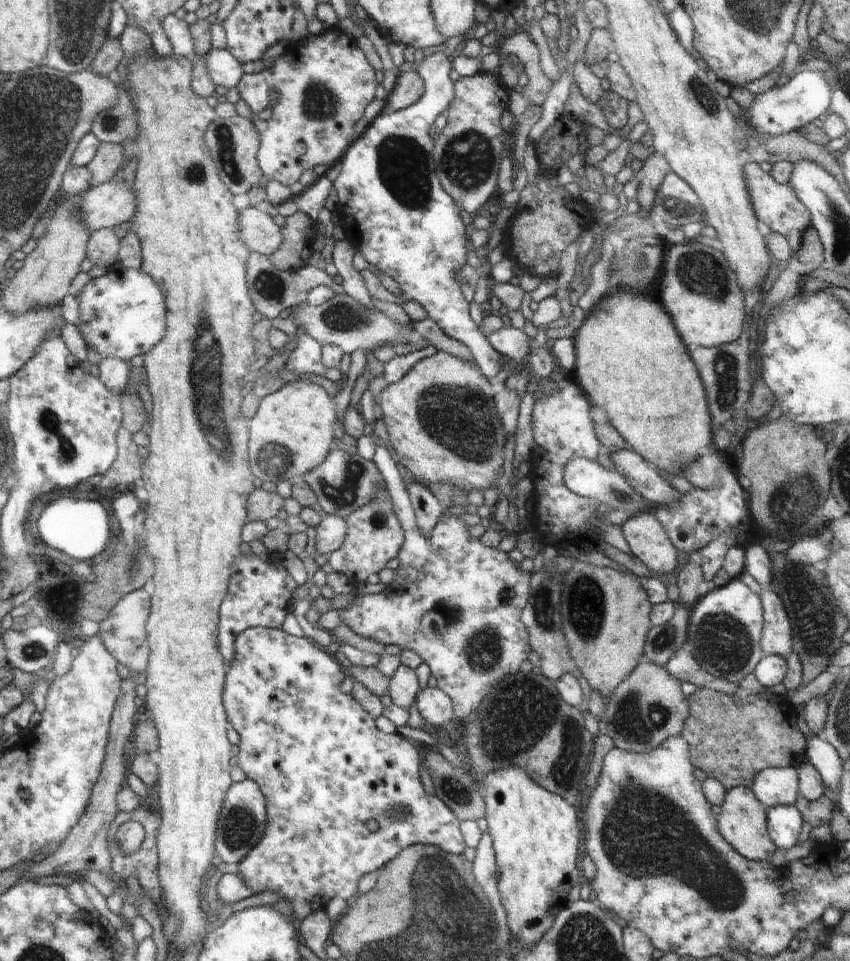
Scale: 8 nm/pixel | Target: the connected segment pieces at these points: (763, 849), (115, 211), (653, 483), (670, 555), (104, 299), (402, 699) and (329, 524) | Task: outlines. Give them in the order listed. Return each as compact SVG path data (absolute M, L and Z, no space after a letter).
M738 785L726 791L721 804L719 826L722 836L738 854L745 855L751 861L769 861L777 846L769 834L768 810L757 798L751 787Z
M102 183L92 187L81 200L81 215L91 232L116 228L137 216L137 189L134 183Z
M620 449L608 455L614 462L615 470L648 503L671 505L681 495L654 468L650 468L636 451Z
M638 512L622 526L622 534L634 556L655 575L670 575L678 562L676 546L671 541L656 515L652 512Z
M124 266L122 270L112 270L101 277L92 279L80 295L82 324L80 332L86 344L94 347L103 358L116 358L130 362L136 356L146 356L169 332L169 302L161 284L142 269Z
M400 663L389 680L387 694L392 704L409 710L417 700L416 694L420 694L420 684L416 680L414 669L406 668Z
M326 515L317 524L316 550L317 555L329 555L338 550L345 541L347 520L340 515Z

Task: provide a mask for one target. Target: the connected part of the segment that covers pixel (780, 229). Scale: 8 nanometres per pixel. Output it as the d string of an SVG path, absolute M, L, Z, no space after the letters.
M748 161L744 169L757 217L762 219L768 231L774 231L784 236L790 243L792 250L795 251L801 245L801 238L804 236L805 230L812 224L812 215L809 213L809 209L797 197L796 191L789 182L785 184L776 183L770 172L767 173L760 169L760 164Z

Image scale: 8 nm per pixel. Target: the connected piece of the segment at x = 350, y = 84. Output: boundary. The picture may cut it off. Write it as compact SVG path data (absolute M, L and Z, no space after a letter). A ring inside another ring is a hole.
M337 27L326 29L316 36L309 36L305 43L290 44L285 53L262 73L243 73L236 87L241 99L248 104L254 115L253 123L260 139L257 161L262 169L264 182L277 180L292 186L302 173L315 166L331 168L334 162L343 159L344 150L349 150L352 142L356 122L362 118L368 102L374 100L376 78L374 68L356 46L356 40L352 40L352 36ZM262 110L270 110L271 118L260 120L258 114Z

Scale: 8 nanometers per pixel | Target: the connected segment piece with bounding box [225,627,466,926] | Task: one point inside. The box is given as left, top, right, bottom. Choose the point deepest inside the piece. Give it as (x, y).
(325, 769)

